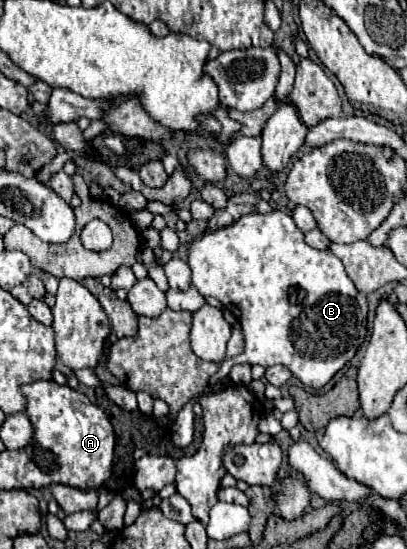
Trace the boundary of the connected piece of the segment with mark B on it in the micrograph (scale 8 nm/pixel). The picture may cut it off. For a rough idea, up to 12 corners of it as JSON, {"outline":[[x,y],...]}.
{"outline":[[285,211],[187,243],[191,283],[241,323],[235,363],[321,389],[367,299]]}

